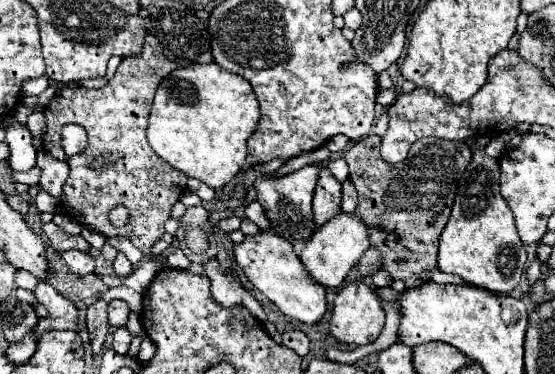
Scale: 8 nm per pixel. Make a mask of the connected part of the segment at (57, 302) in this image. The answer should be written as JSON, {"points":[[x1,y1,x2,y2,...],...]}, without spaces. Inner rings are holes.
{"points":[[40,281,36,285,34,295,48,309,48,317,40,319,40,323,34,327,36,339,40,339,46,331,52,331,52,329,78,331,78,309,74,307,74,303,70,299,62,297,52,285,48,285,44,281]]}

